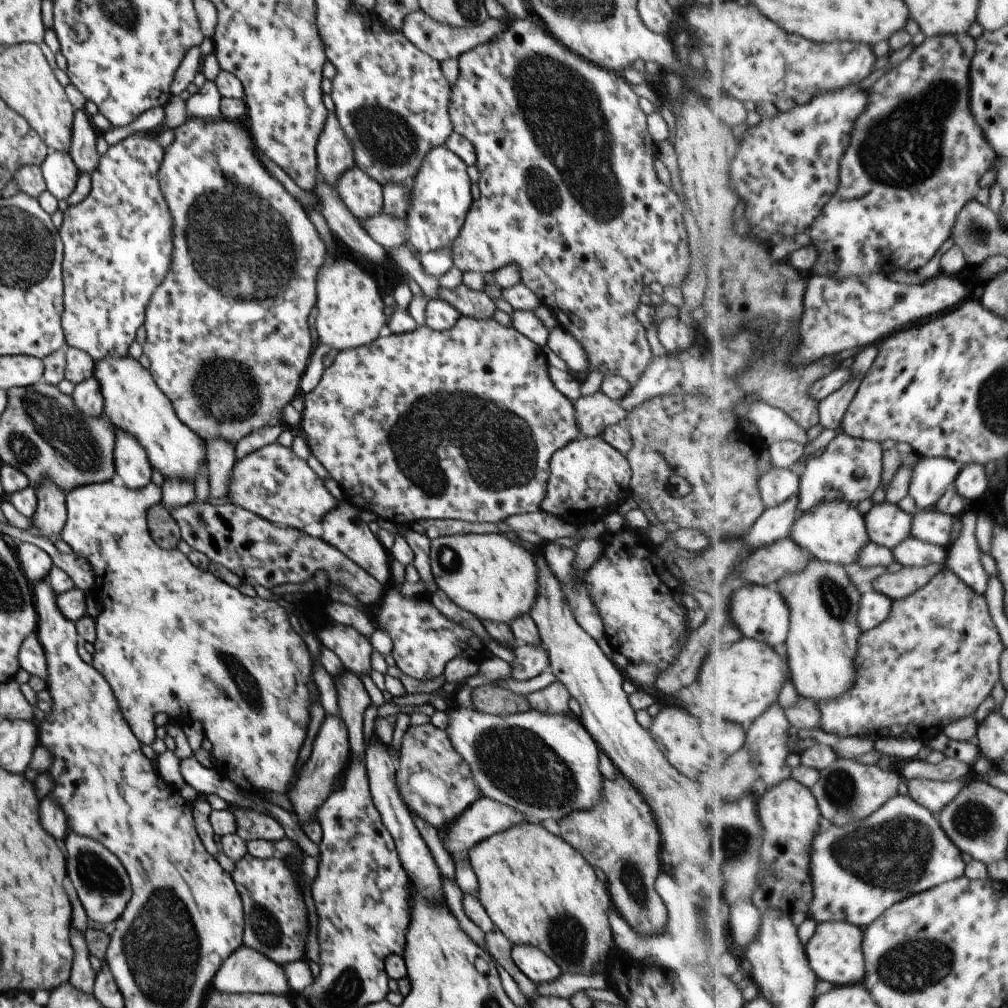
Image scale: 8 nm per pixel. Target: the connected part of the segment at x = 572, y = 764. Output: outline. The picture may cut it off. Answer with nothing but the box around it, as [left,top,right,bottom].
[445,703,603,824]

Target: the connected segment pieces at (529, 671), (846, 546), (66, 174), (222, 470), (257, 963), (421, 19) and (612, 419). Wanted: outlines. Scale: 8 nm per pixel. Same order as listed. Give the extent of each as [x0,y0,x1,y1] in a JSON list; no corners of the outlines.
[[510,644,549,681],[790,499,872,567],[40,150,79,200],[205,437,236,497],[212,944,292,995],[401,12,507,62],[573,390,626,439]]

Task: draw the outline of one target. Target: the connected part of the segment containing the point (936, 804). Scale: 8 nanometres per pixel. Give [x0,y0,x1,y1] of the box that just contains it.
[908,777,969,816]

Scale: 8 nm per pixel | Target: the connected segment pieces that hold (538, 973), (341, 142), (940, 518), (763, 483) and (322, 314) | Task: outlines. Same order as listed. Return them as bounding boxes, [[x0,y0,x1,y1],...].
[[512,945,561,985],[316,112,355,187],[913,509,954,549],[759,466,801,508],[316,260,386,351]]

